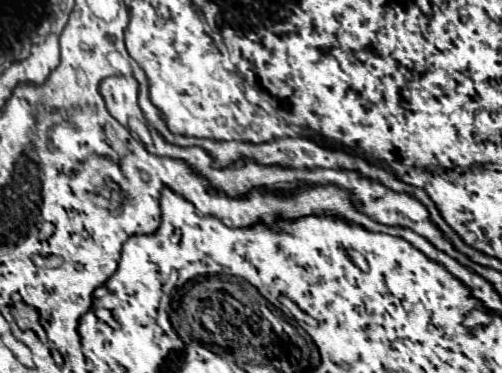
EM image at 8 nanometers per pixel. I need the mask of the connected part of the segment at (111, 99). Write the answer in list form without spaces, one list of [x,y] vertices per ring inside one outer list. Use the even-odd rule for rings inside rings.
[[[110,76],[100,82],[100,94],[106,102],[108,112],[122,124],[128,126],[130,118],[146,122],[138,106],[138,82],[132,76]]]

